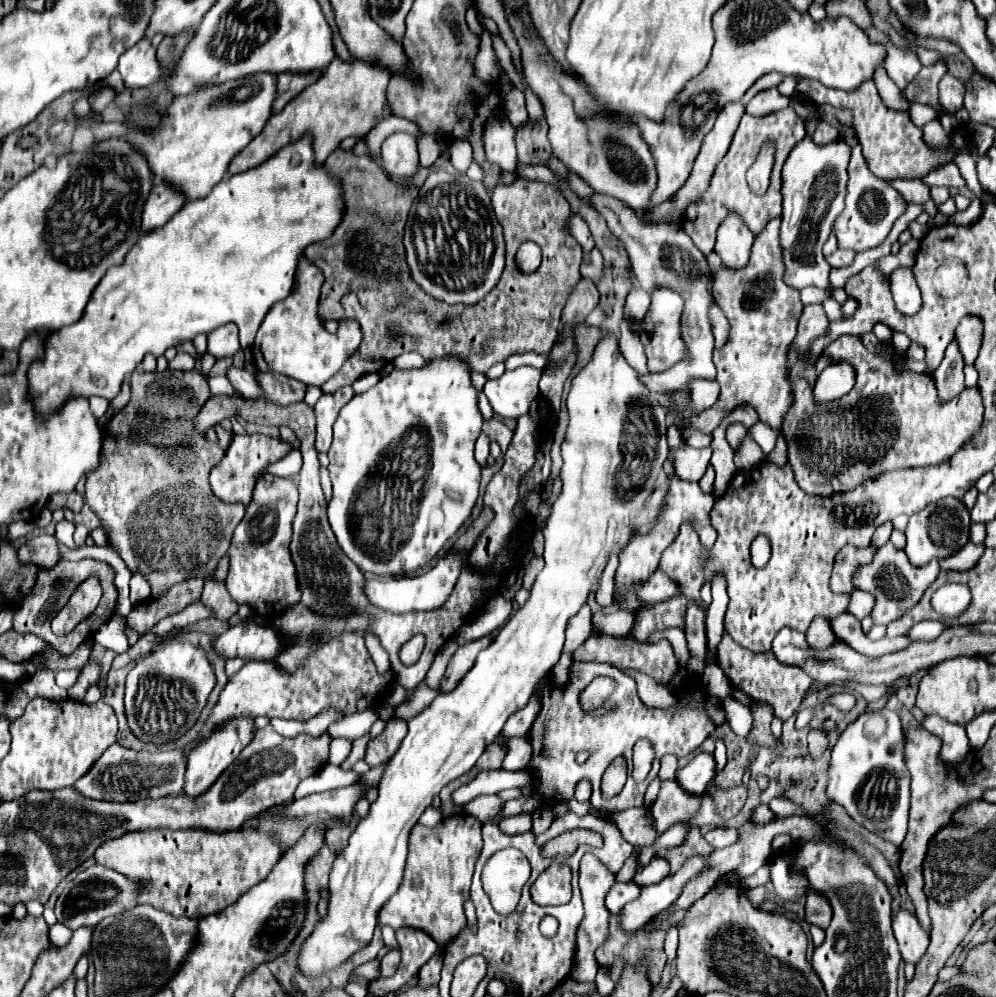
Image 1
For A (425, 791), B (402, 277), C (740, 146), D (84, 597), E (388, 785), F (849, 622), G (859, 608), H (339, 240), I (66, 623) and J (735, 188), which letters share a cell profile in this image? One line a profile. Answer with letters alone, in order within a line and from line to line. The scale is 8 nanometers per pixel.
A E
B H
C J
D I
F
G

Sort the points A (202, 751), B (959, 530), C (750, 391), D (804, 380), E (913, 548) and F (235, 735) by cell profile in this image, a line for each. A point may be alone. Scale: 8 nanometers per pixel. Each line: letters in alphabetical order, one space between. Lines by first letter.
A F
B E
C
D

